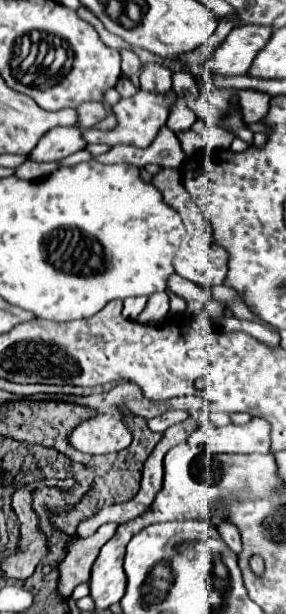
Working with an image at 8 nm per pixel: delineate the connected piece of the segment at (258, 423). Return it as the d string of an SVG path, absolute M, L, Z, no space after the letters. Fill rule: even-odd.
M252 418L248 424L236 426L236 424L228 424L224 428L212 428L210 432L200 432L196 430L190 440L194 440L202 450L210 452L210 454L218 454L218 452L230 452L230 454L268 454L270 450L270 424L262 418Z

